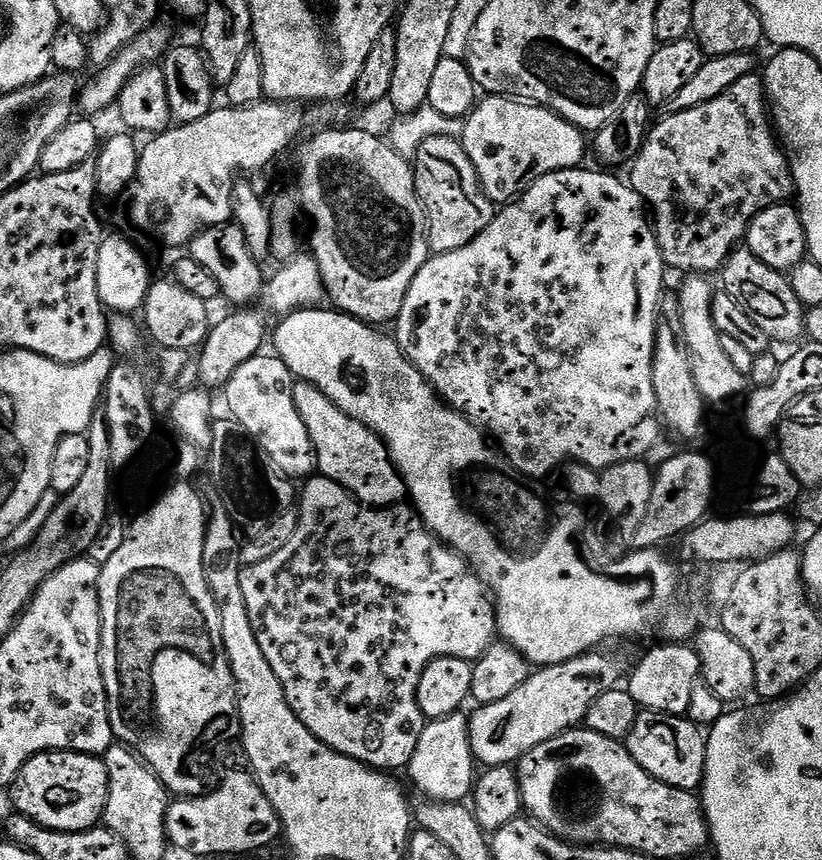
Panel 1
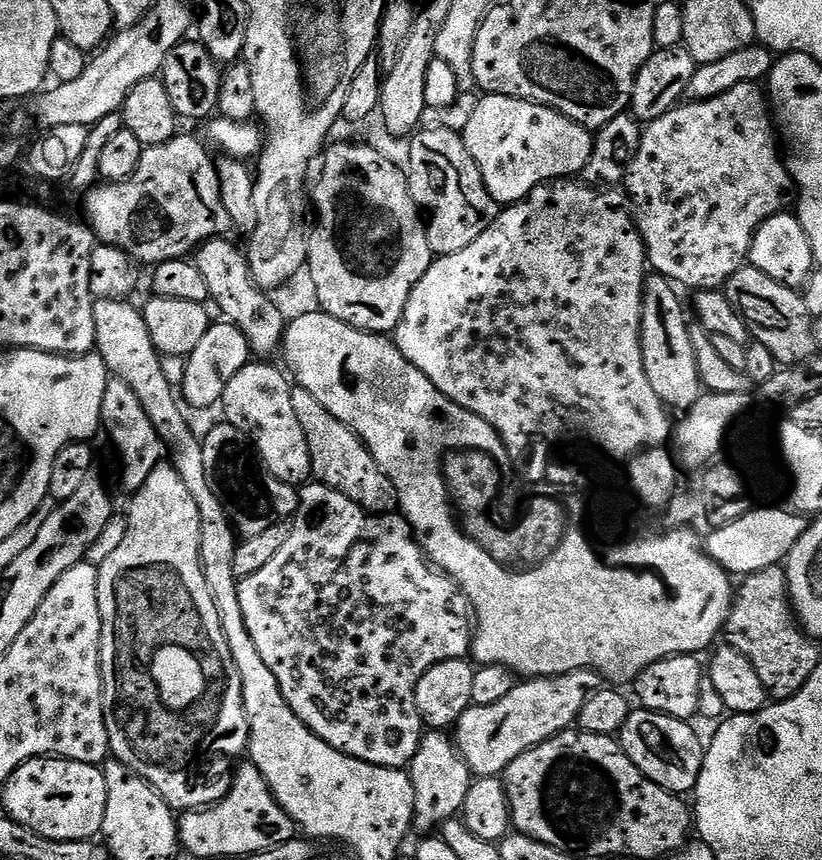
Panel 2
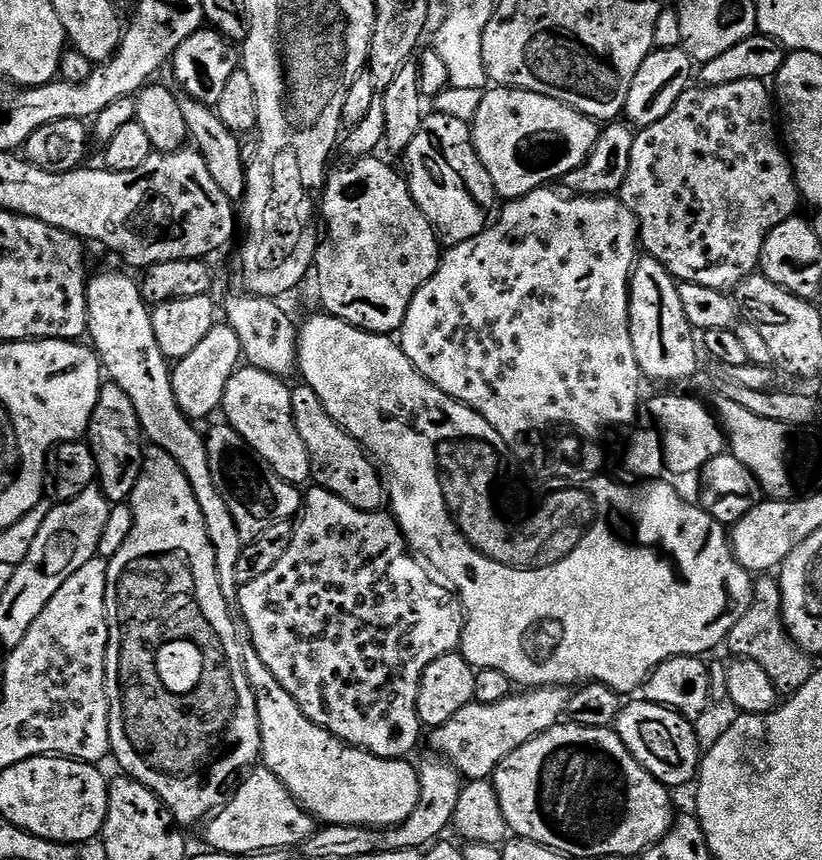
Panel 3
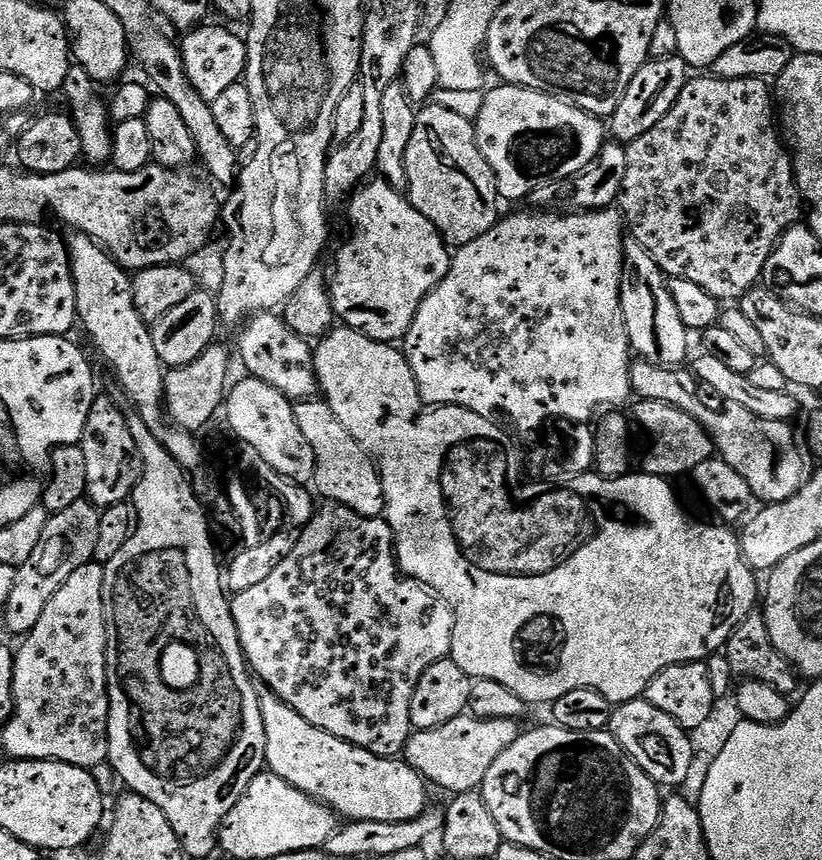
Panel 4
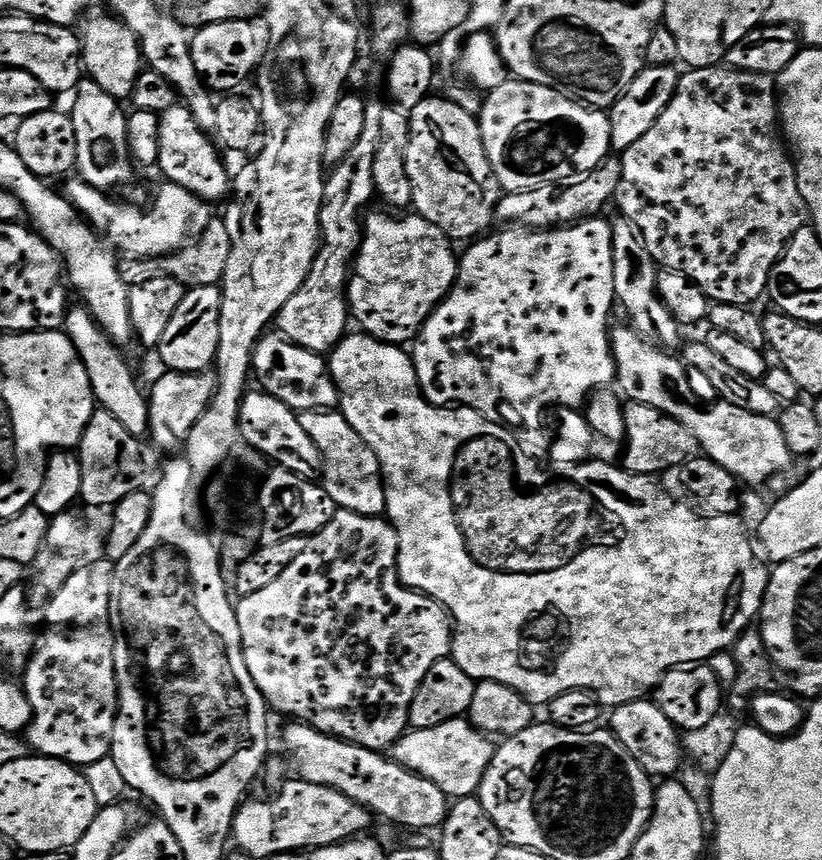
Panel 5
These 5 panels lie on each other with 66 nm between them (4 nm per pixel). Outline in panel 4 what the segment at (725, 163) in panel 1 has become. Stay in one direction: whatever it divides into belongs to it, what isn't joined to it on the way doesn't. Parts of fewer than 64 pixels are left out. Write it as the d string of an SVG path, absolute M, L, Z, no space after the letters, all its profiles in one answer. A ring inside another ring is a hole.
M696 74L684 85L682 94L678 94L678 102L674 102L670 114L666 114L666 118L662 118L662 122L658 122L654 130L646 130L642 138L627 145L626 179L622 182L618 208L626 221L631 239L642 242L642 246L650 250L650 258L658 262L665 277L686 278L686 282L694 282L702 286L706 294L721 302L738 302L747 292L761 283L764 267L776 248L776 243L780 241L787 228L801 223L800 211L805 211L806 208L804 198L800 195L800 188L796 184L796 170L792 166L789 149L778 131L778 112L777 109L776 112L772 109L772 104L774 105L774 92L768 80L758 78L727 80L715 74Z

